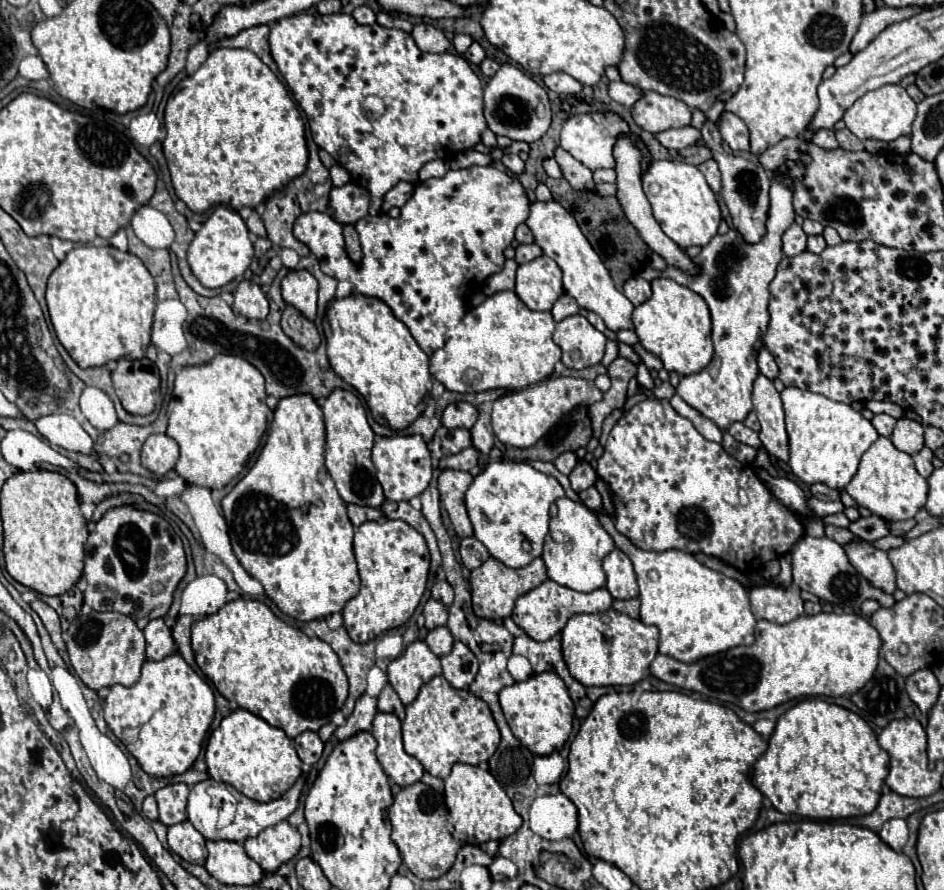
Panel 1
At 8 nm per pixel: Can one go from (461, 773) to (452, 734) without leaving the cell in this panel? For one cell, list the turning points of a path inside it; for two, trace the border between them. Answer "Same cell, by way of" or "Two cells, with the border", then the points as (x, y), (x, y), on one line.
Two cells, with the border (444, 780), (446, 780), (446, 777), (448, 777), (448, 775), (450, 775), (452, 767), (456, 763), (465, 763), (468, 765), (475, 766), (482, 765)

